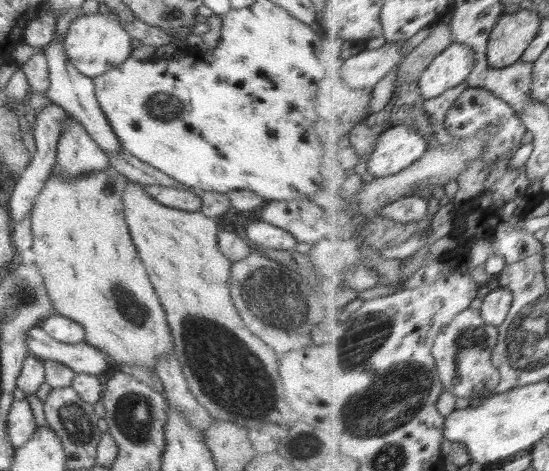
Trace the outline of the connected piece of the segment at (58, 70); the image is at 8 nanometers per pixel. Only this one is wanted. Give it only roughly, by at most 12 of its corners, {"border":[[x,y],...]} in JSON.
{"border":[[56,37],[43,50],[48,100],[76,119],[106,154],[123,150],[93,80]]}

